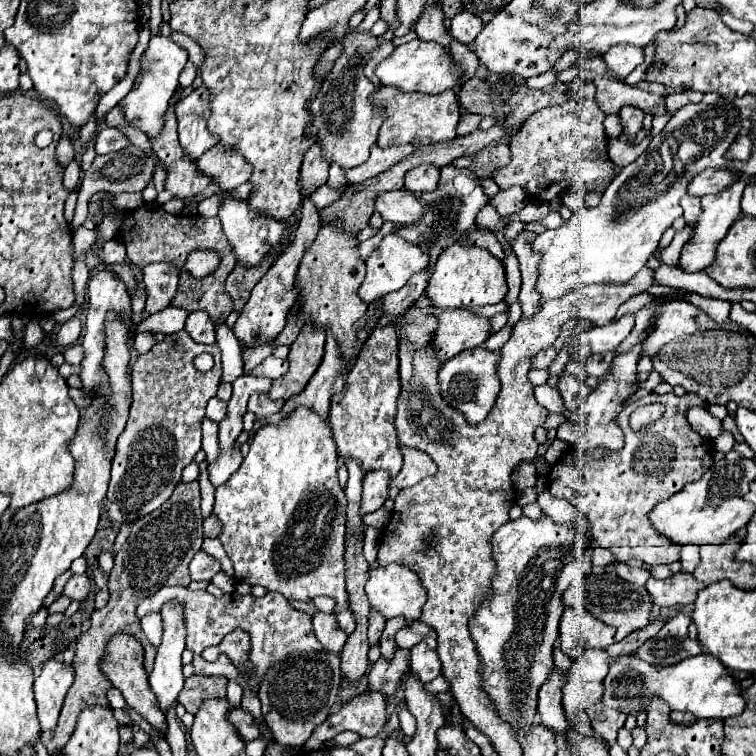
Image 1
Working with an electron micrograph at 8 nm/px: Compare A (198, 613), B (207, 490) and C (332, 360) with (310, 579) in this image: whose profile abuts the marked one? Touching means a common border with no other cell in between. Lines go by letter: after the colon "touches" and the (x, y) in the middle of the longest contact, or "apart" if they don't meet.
A: touches (280, 593)
B: touches (214, 500)
C: touches (294, 411)

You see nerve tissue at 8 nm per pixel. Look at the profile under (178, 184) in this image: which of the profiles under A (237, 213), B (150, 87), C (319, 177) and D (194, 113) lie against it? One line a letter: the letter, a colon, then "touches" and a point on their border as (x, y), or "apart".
A: apart
B: touches (163, 124)
C: apart
D: touches (178, 135)

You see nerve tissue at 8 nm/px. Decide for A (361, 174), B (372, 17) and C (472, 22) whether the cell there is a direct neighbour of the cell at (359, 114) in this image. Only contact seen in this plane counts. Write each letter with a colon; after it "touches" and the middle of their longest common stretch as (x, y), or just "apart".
A: touches (364, 161)
B: touches (361, 31)
C: apart

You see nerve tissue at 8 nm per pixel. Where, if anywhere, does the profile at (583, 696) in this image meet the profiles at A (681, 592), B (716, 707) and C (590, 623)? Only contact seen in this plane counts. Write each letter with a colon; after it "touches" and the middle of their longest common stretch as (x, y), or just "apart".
A: apart
B: touches (603, 679)
C: touches (588, 649)

